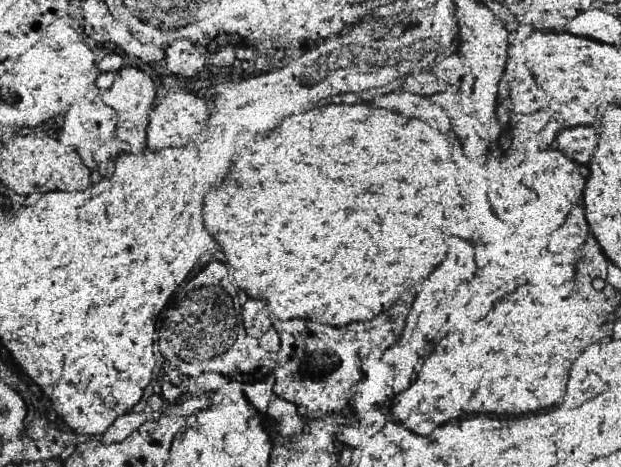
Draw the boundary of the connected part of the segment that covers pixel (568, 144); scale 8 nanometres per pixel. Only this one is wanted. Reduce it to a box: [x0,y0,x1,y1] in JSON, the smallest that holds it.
[557,125,599,165]

